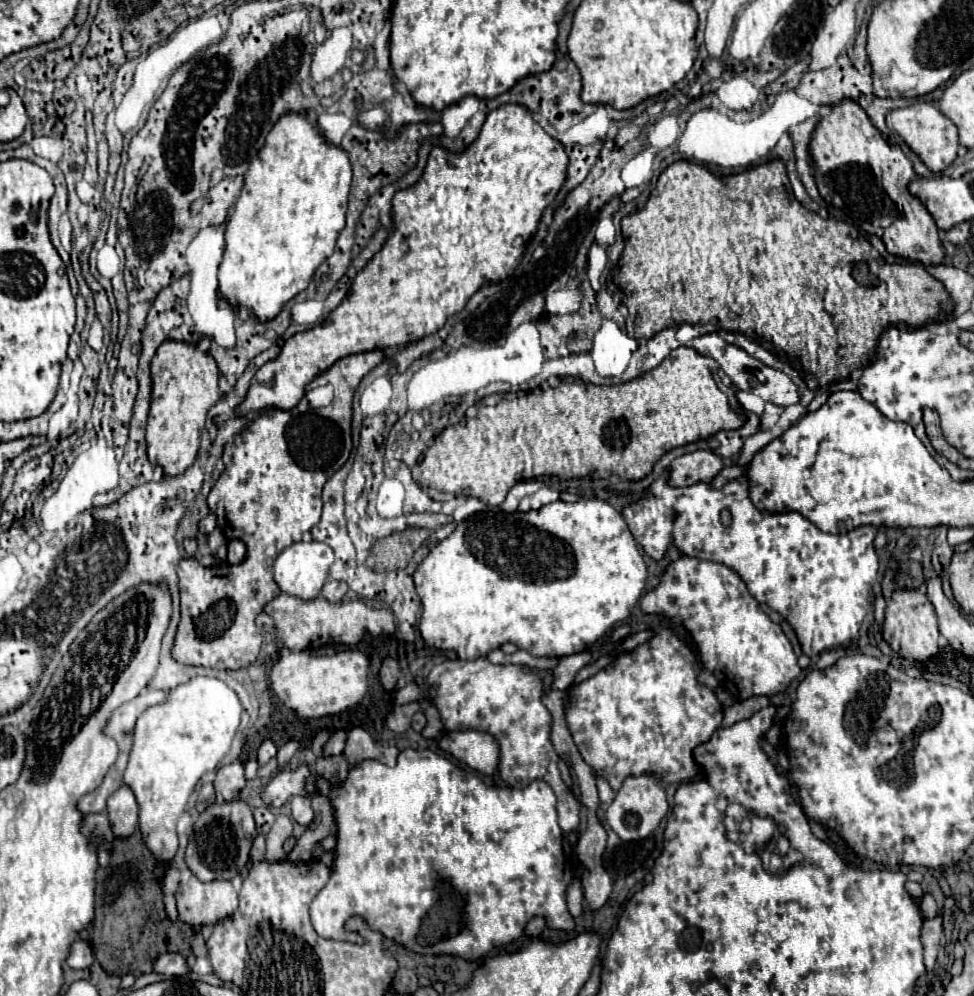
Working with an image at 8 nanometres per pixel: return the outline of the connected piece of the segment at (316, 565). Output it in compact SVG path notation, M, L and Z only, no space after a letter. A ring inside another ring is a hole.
M301 540L301 542L291 544L277 556L277 560L273 564L273 576L285 594L293 594L303 600L311 600L311 598L319 596L319 592L327 580L331 564L333 564L333 550L327 544L321 544L317 540L311 540L311 542Z

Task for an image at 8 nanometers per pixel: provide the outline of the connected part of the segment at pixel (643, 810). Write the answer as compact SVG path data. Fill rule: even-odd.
M629 776L623 782L621 790L617 792L613 804L607 808L605 820L621 840L629 842L629 840L647 838L665 818L667 810L669 810L669 804L665 798L665 790L657 784L657 780L653 776Z

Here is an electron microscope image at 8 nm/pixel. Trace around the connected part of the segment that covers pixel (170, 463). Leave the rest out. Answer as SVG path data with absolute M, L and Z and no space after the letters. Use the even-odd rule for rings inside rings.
M165 340L151 360L151 376L153 396L147 422L147 454L153 464L163 466L165 474L183 474L195 462L207 412L221 396L217 386L219 368L213 356L195 344Z

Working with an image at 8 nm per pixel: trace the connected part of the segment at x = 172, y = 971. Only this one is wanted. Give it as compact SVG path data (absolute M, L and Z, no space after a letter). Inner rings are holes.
M161 954L155 958L153 972L165 974L165 976L183 976L189 972L189 968L181 954Z

